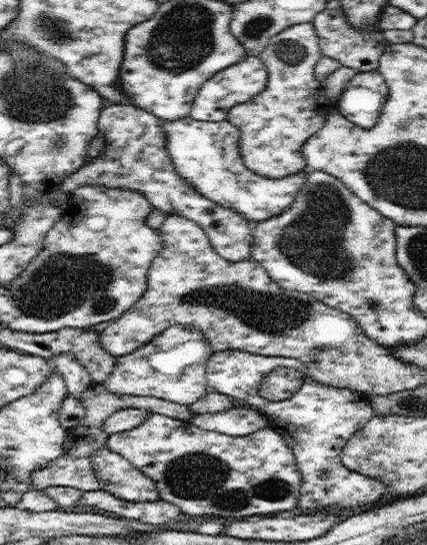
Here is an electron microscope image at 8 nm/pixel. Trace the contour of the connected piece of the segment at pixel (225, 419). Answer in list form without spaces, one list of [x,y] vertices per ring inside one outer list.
[[[231,407],[215,414],[193,413],[189,421],[201,430],[214,430],[229,436],[247,436],[269,426],[259,411],[249,407]]]

